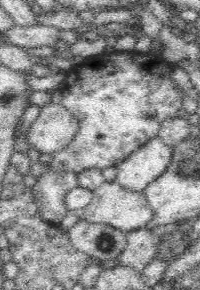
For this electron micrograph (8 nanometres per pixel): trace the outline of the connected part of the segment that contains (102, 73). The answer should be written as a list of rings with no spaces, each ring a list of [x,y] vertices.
[[[134,51],[128,52],[102,52],[97,56],[90,58],[85,58],[80,64],[75,64],[71,66],[68,73],[63,75],[62,84],[59,87],[63,100],[60,102],[77,118],[78,129],[75,137],[73,137],[69,145],[65,145],[61,151],[57,151],[52,154],[52,159],[47,163],[47,168],[53,168],[53,170],[65,170],[75,172],[75,174],[80,174],[82,171],[96,169],[102,170],[107,169],[107,167],[117,167],[122,161],[125,161],[140,145],[153,139],[158,135],[158,131],[161,127],[161,122],[167,118],[177,118],[177,115],[181,109],[183,109],[183,99],[180,97],[180,91],[176,89],[176,83],[172,80],[170,75],[171,65],[161,57],[161,53],[157,52],[155,54],[151,53],[139,53]]]

